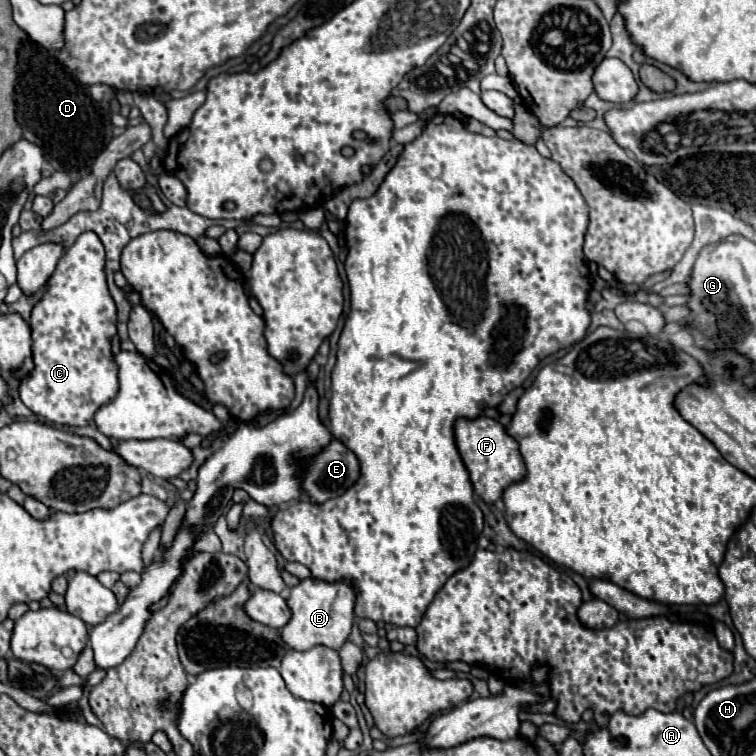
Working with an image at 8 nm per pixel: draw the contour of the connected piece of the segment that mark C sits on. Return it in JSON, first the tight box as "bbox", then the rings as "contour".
{"bbox":[21,233,119,425],"contour":[[[83,233],[61,257],[47,283],[43,299],[33,307],[35,369],[21,379],[23,403],[59,425],[87,425],[95,411],[109,403],[119,389],[111,337],[117,333],[117,311],[105,281],[105,249],[95,233]]]}

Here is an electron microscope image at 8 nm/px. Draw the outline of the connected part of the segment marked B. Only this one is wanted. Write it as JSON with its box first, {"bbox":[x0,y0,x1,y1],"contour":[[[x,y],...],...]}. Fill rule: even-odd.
{"bbox":[281,577,357,651],"contour":[[[315,577],[303,579],[299,585],[295,585],[291,589],[291,595],[287,599],[293,617],[281,629],[283,641],[297,651],[307,651],[315,645],[341,649],[341,645],[347,641],[351,627],[353,627],[355,599],[357,599],[357,593],[355,593],[353,581],[343,579],[343,581],[327,583],[327,581],[321,581]]]}

